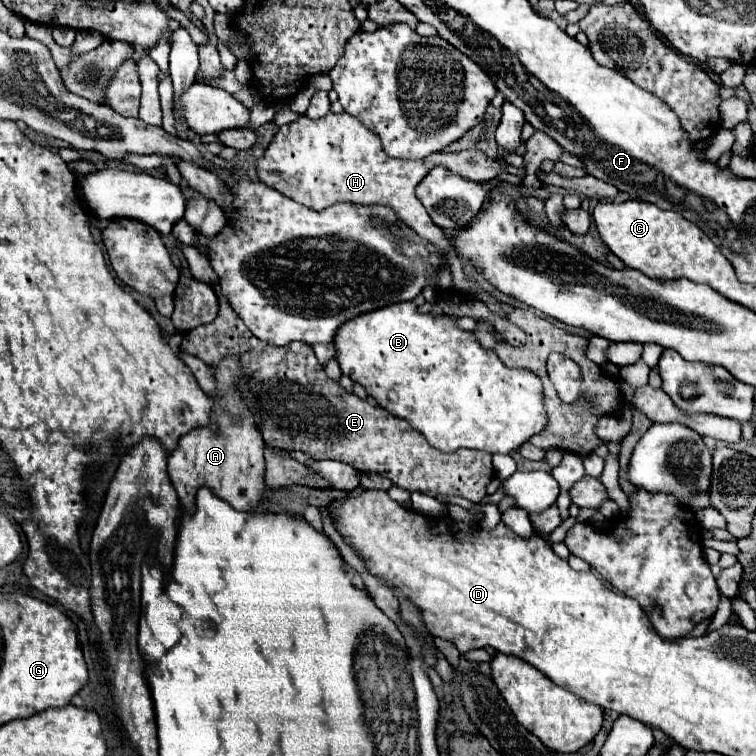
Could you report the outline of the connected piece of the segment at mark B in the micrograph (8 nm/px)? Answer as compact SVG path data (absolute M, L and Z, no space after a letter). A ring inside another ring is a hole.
M413 301L395 303L369 315L347 321L335 335L337 361L345 375L361 383L375 401L397 417L403 417L421 431L435 449L451 453L457 449L479 449L493 453L513 453L535 433L547 427L541 379L527 369L507 369L489 349L483 349L471 331L455 325L455 319L417 313Z

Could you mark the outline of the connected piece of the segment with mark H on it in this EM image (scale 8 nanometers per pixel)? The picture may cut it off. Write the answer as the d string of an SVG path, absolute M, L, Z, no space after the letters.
M327 113L323 119L309 119L309 117L301 117L299 121L295 123L289 123L289 125L283 125L271 145L267 147L265 155L257 161L257 173L259 173L259 179L263 183L267 183L269 187L275 187L277 191L281 191L283 195L299 201L301 205L307 205L315 211L323 211L335 203L357 203L363 205L387 205L391 207L401 219L405 219L405 223L423 239L427 241L433 241L433 244L440 247L445 252L447 258L457 258L449 253L454 253L453 248L447 239L445 239L445 233L443 230L435 225L431 221L431 217L427 215L427 211L421 207L417 195L415 195L415 187L423 181L423 177L427 175L427 171L431 171L433 167L447 167L449 171L455 174L461 175L473 181L482 182L487 181L502 173L513 175L525 175L525 171L521 169L515 169L511 165L502 166L499 161L489 161L481 151L477 149L467 149L467 151L459 151L459 153L431 153L423 159L393 159L389 157L385 151L383 151L383 145L381 145L381 139L369 131L363 123L359 123L355 117L347 115L347 113Z

